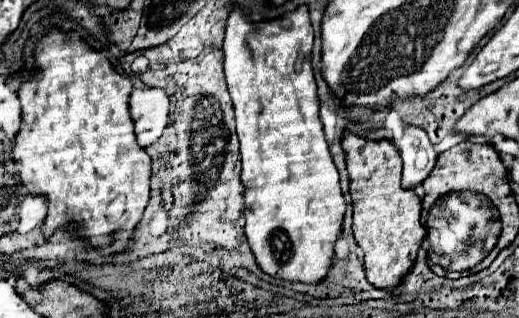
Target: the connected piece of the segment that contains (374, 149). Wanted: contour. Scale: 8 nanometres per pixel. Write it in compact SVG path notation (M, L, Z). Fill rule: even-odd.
M345 130L341 148L347 156L353 198L353 234L365 250L365 276L375 288L391 290L411 270L427 232L421 224L421 198L415 190L401 186L401 156L391 140L369 142Z

